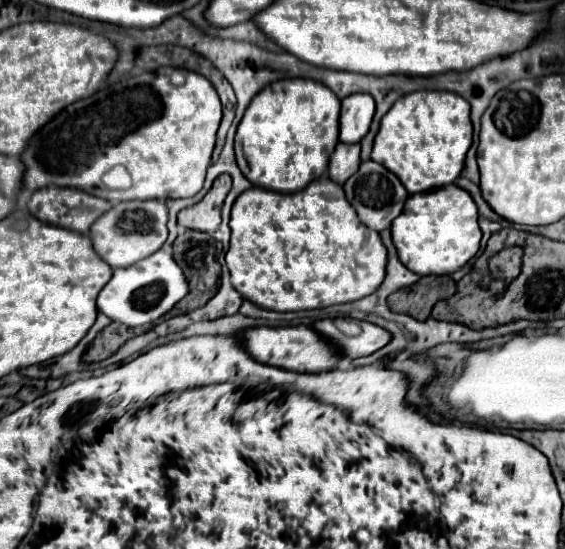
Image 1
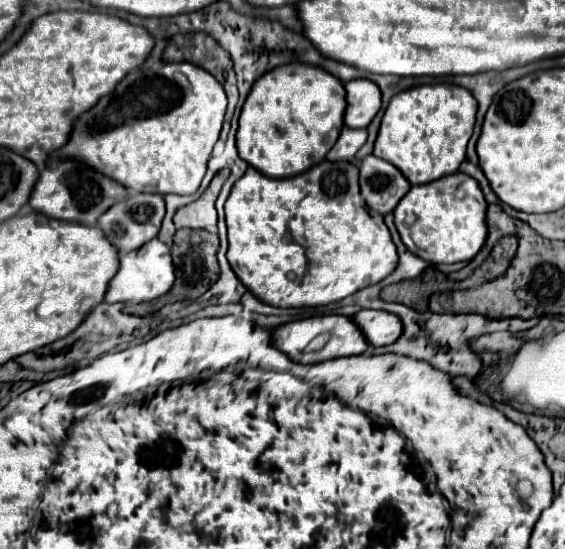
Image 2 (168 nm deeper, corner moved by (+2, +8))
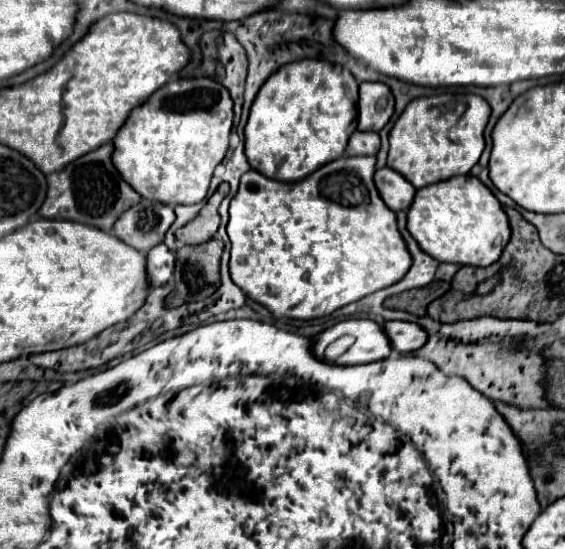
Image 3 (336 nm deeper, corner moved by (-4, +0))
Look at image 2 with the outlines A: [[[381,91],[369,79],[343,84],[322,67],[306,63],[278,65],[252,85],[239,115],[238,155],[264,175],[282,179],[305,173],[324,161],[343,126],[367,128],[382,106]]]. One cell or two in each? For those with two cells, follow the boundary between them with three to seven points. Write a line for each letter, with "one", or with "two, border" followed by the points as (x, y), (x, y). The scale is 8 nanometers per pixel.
A: two, border (344, 84), (346, 100), (343, 116), (344, 125)

